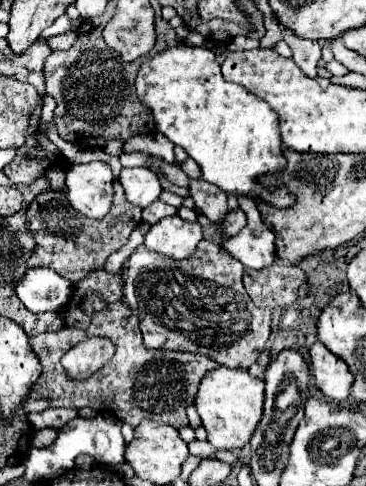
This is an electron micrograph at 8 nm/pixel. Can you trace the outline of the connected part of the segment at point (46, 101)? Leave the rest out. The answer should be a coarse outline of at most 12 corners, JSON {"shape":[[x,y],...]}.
{"shape":[[50,94],[42,96],[41,131],[55,125],[56,102]]}

